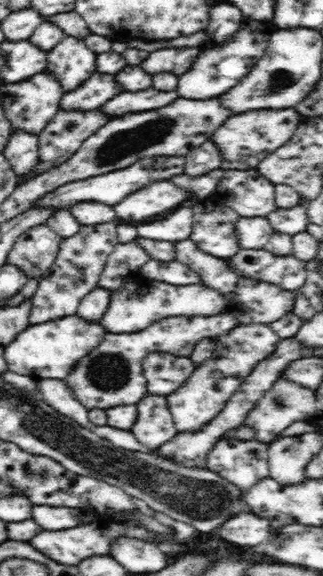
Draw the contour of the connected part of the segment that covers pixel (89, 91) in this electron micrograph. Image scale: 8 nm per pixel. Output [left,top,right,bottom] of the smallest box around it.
[60,74,121,112]

